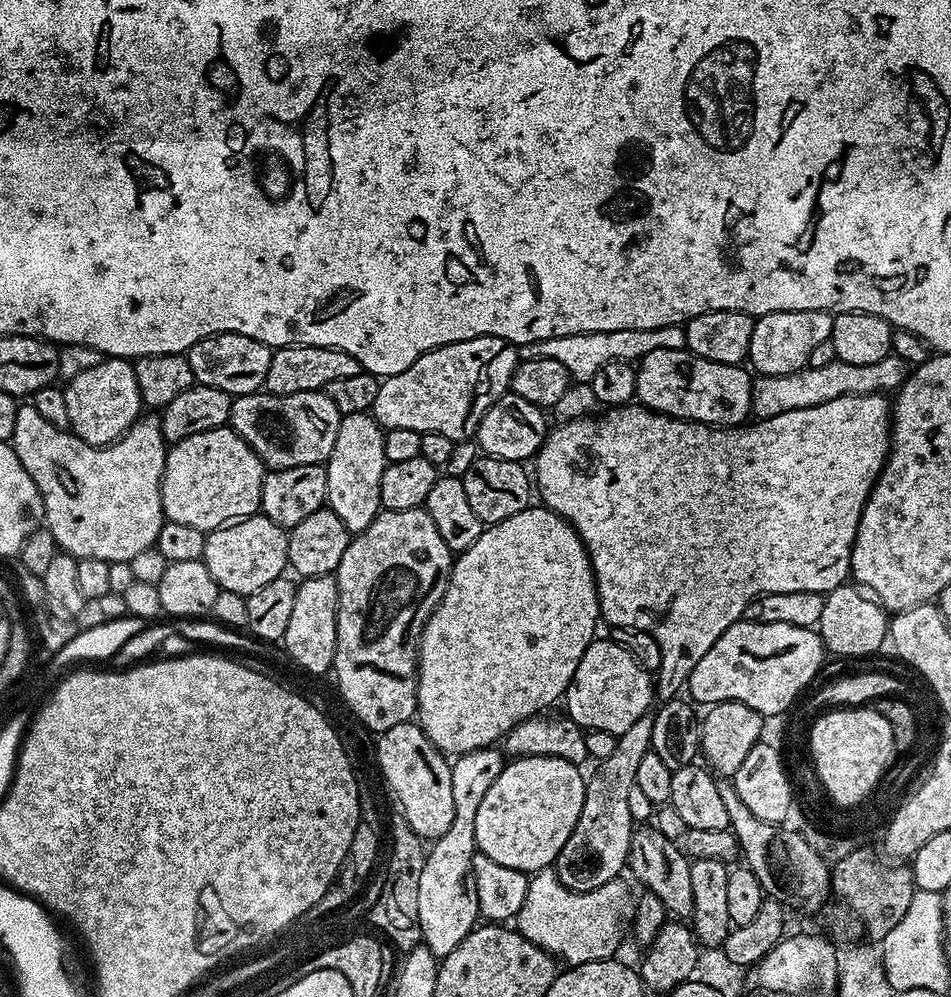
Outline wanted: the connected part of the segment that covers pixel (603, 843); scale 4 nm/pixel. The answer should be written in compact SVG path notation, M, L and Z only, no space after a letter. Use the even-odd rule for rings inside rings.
M654 715L638 718L630 730L616 737L616 749L610 758L599 761L595 765L592 777L587 777L584 785L584 801L582 814L578 814L578 822L566 838L566 846L556 856L554 871L556 877L571 892L589 892L606 882L617 879L620 871L625 871L628 863L628 851L634 831L634 821L630 814L630 786L636 784L638 766L642 763L642 754L646 754L652 746L654 734Z

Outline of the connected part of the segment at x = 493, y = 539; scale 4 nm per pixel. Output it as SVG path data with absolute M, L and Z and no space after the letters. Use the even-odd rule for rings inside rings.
M530 506L514 514L514 518L487 525L483 534L466 551L453 559L446 594L440 600L439 606L433 610L432 617L424 624L424 632L420 635L416 674L416 710L420 727L428 735L432 745L445 754L493 747L497 742L503 741L514 726L518 726L523 720L531 720L533 716L547 713L551 709L548 707L559 696L561 699L567 693L574 678L574 670L578 670L578 662L582 662L582 654L586 654L586 646L590 646L593 640L597 639L596 624L600 623L600 603L592 563L582 538L568 521L546 507Z

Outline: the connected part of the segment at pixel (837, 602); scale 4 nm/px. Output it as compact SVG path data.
M845 582L825 595L818 631L831 655L833 652L836 656L872 656L889 639L890 616L871 595Z

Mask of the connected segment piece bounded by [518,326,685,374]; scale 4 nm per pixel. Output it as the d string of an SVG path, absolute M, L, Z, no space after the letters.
M683 327L651 328L650 330L610 330L609 332L583 332L582 334L570 334L558 338L546 338L533 344L521 344L518 351L521 357L531 358L545 356L554 358L554 362L562 362L566 370L573 374L585 372L591 374L602 370L606 362L615 360L639 361L641 356L650 354L655 348L682 348L684 343Z

